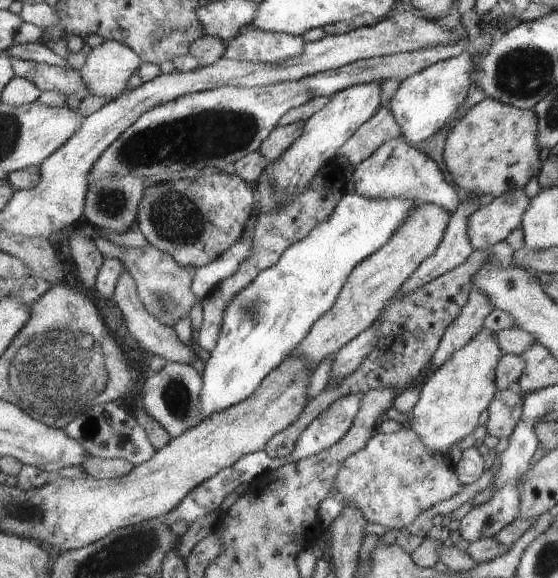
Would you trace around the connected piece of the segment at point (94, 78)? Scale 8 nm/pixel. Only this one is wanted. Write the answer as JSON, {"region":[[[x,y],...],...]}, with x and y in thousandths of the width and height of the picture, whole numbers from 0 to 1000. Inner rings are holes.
{"region":[[[188,71],[158,95],[145,128],[161,163],[210,171],[231,152],[235,135],[256,109],[256,100],[233,80],[213,71]]]}

